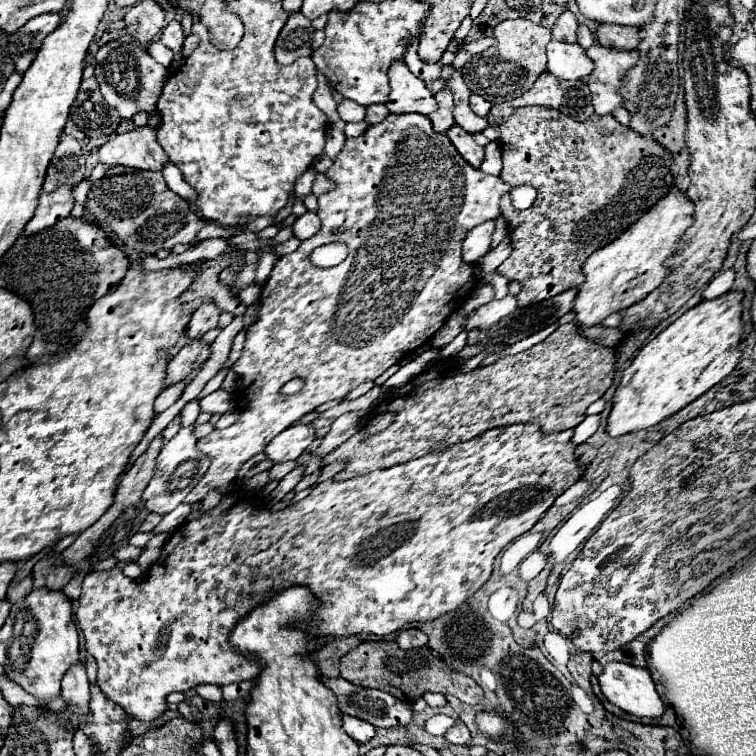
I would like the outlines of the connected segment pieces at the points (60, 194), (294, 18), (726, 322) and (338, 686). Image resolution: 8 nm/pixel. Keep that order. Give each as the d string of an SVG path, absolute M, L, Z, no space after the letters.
M57 187L53 193L41 193L39 203L35 209L33 219L25 225L25 233L37 233L47 229L49 225L57 223L59 219L65 219L73 209L73 187Z
M295 13L287 19L275 43L275 57L281 65L291 65L295 59L311 55L313 43L313 25L301 13Z
M725 293L711 301L701 301L687 313L683 313L677 321L673 321L667 329L663 329L653 341L649 341L637 357L631 361L631 365L623 371L623 377L617 385L617 391L613 395L613 409L607 417L607 435L609 437L621 437L633 431L649 429L663 419L671 417L697 397L701 397L705 391L709 391L713 385L717 385L723 377L727 377L735 365L741 359L741 341L743 341L743 321L741 321L741 293Z
M341 677L321 679L337 697L337 707L343 715L351 715L369 721L375 727L397 727L411 721L411 707L391 693L357 687Z

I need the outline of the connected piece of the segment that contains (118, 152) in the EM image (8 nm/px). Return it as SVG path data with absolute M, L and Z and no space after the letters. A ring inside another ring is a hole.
M151 127L133 129L123 135L111 135L109 143L105 143L97 151L99 161L107 165L161 171L163 165L169 161L169 155L157 145L155 135L157 133Z

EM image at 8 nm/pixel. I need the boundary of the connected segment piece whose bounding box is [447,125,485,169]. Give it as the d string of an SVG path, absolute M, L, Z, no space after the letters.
M453 125L453 127L447 131L447 137L451 139L451 143L453 143L453 147L459 151L459 155L461 155L471 167L475 167L475 169L481 167L481 163L483 163L483 159L485 159L485 151L483 151L481 145L475 143L475 139L473 139L469 133L465 133L459 125Z

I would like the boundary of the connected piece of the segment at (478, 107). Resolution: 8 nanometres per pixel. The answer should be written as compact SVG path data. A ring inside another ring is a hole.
M471 95L471 109L473 109L473 113L475 115L479 115L479 117L487 117L489 115L489 111L491 111L491 103L489 101L485 101L483 97L479 97L479 95Z

